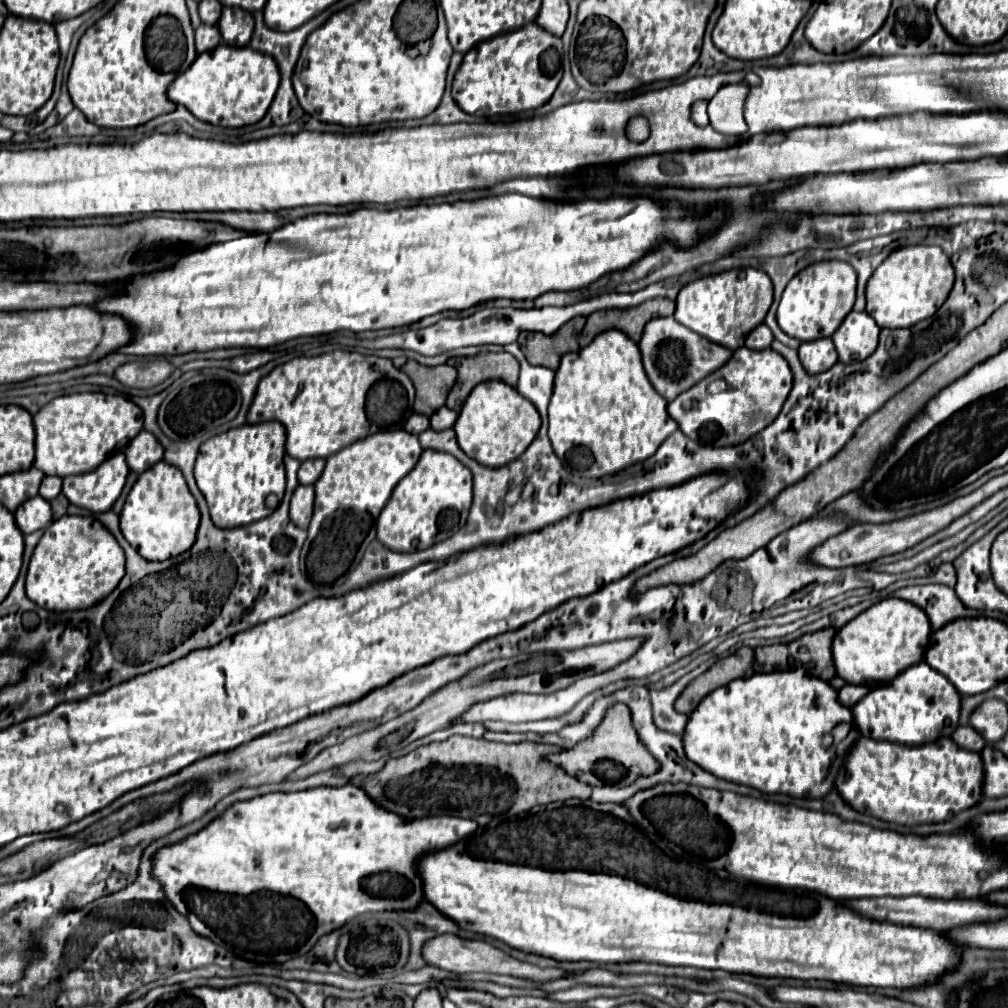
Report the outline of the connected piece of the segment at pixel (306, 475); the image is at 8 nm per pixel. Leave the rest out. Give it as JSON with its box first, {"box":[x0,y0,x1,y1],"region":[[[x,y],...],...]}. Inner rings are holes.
{"box":[298,460,324,484],"region":[[[306,460],[298,470],[300,484],[314,484],[324,470],[324,460]]]}

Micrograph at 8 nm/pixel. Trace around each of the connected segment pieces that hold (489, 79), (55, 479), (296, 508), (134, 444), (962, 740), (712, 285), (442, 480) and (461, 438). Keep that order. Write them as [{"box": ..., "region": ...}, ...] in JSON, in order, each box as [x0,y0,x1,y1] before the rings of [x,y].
[{"box":[452,22,562,118],"region":[[[534,22],[484,40],[464,54],[462,66],[454,76],[452,96],[464,112],[480,118],[540,108],[550,100],[562,78],[560,54],[562,40]]]},{"box":[40,476,62,500],"region":[[[46,476],[40,486],[40,496],[46,500],[52,500],[60,494],[60,490],[62,490],[62,478],[60,476]]]},{"box":[290,486,314,528],"region":[[[298,486],[292,502],[290,502],[290,518],[298,528],[308,528],[310,516],[314,512],[314,488],[312,486]]]},{"box":[126,430,164,474],"region":[[[142,430],[126,448],[126,462],[130,470],[134,470],[136,474],[146,472],[146,468],[152,468],[162,458],[164,458],[164,448],[148,430]]]},{"box":[952,726,986,752],"region":[[[960,726],[956,728],[956,732],[952,734],[952,740],[972,752],[982,752],[982,748],[986,746],[986,742],[982,740],[982,736],[978,736],[978,732],[974,732],[974,728],[970,726]]]},{"box":[674,268,774,350],"region":[[[734,268],[688,282],[678,294],[674,318],[692,332],[730,350],[738,350],[744,346],[746,336],[764,322],[772,294],[774,290],[766,272],[760,268]]]},{"box":[378,450,472,552],"region":[[[424,450],[414,470],[394,488],[386,508],[378,516],[378,540],[394,552],[430,548],[466,524],[472,506],[472,472],[454,456]]]},{"box":[454,380,540,466],"region":[[[498,380],[478,384],[466,398],[466,404],[454,424],[460,448],[482,466],[506,466],[514,462],[532,444],[538,428],[540,414],[534,404],[518,394],[516,388]]]}]

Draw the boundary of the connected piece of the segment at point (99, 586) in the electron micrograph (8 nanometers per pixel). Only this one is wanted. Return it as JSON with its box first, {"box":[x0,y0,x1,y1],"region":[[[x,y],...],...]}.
{"box":[26,516,126,612],"region":[[[62,516],[40,538],[26,576],[26,596],[52,612],[82,610],[102,602],[122,580],[126,558],[102,522],[92,516]]]}

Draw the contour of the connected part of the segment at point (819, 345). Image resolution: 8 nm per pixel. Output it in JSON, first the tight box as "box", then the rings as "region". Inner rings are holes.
{"box":[800,338,838,374],"region":[[[820,338],[814,342],[804,342],[800,348],[800,362],[808,374],[820,374],[838,362],[836,348],[830,338]]]}

